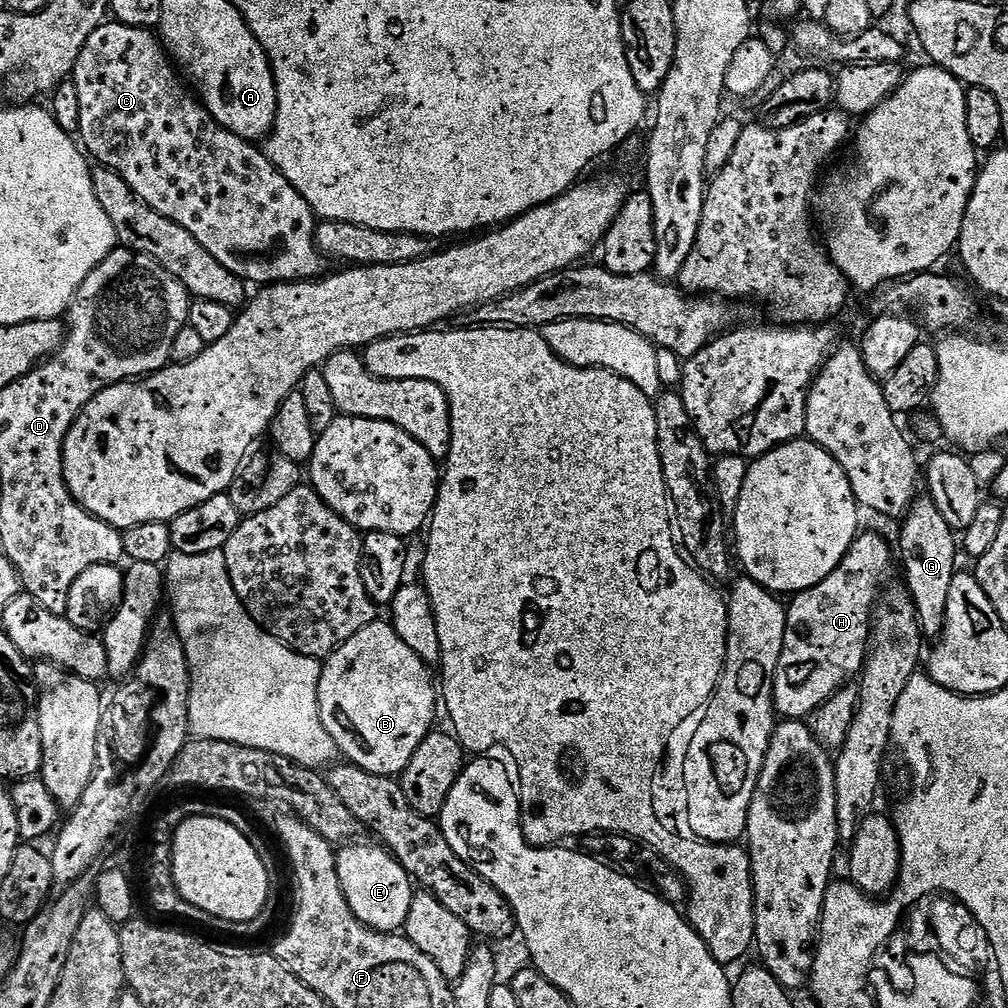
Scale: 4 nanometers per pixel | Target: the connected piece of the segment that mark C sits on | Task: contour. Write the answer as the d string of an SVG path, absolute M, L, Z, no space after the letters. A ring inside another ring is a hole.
M115 22L100 24L98 30L94 30L94 34L90 34L90 38L86 38L86 46L82 46L82 54L78 54L78 62L70 77L71 83L78 86L78 102L82 105L78 140L86 149L87 155L97 165L117 172L128 183L137 200L144 201L154 210L158 210L158 214L178 222L178 226L182 226L182 230L194 234L194 238L198 238L202 250L206 250L206 254L214 254L214 258L218 258L218 262L222 262L222 266L226 266L226 270L230 270L230 274L234 274L239 280L252 286L253 284L256 284L255 286L271 286L323 277L326 272L326 269L324 269L326 257L320 253L320 247L316 244L318 217L310 206L310 202L306 202L306 198L302 198L302 194L298 194L298 190L294 190L294 186L290 186L287 178L268 161L267 155L261 149L260 152L256 149L259 147L253 141L243 140L238 134L223 128L208 113L203 103L193 95L189 85L181 79L178 72L178 77L176 77L175 71L177 72L177 69L174 67L163 43L149 29L135 28Z

